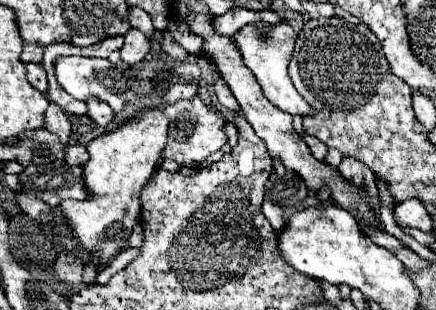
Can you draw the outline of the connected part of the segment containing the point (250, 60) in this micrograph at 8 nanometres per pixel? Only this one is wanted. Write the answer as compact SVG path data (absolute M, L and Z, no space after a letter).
M255 22L255 24L247 24L241 30L235 32L233 42L239 48L245 66L255 74L255 78L259 80L265 96L279 106L281 110L293 114L293 116L309 116L313 114L313 108L303 100L303 96L295 90L295 86L291 84L291 78L287 74L287 66L291 62L291 54L293 54L293 46L295 46L297 34L291 28L291 24L267 24L267 22Z

